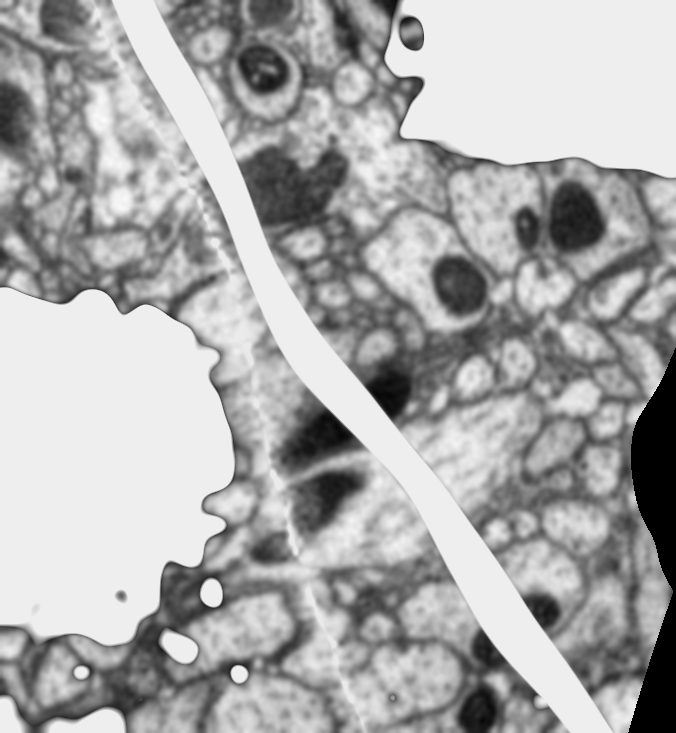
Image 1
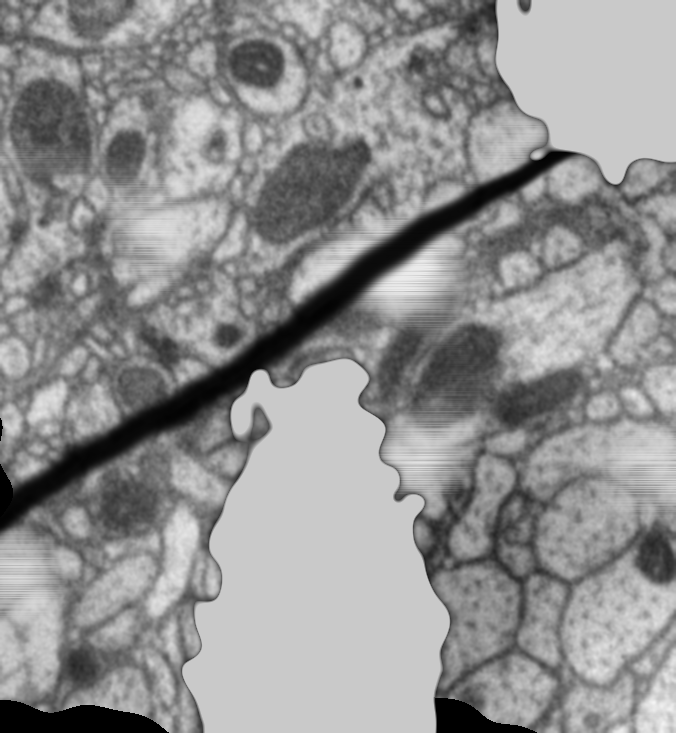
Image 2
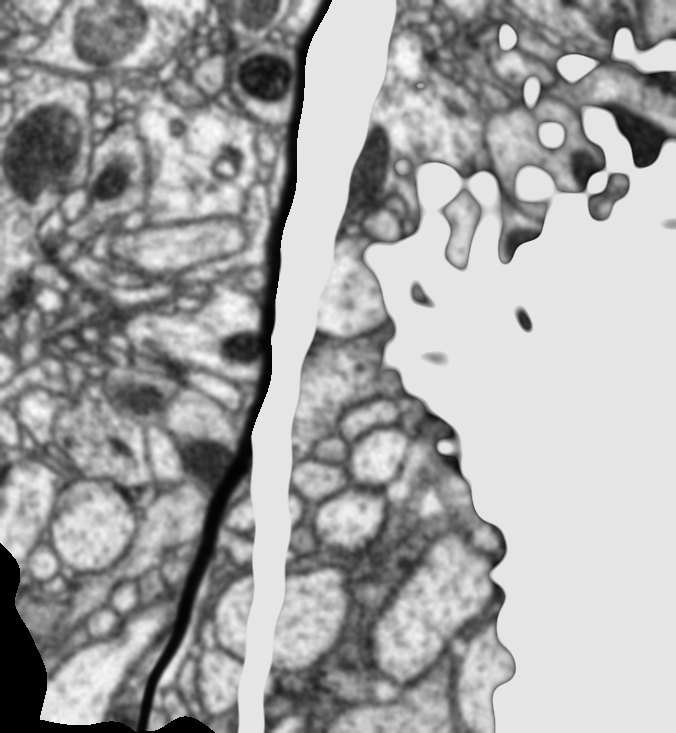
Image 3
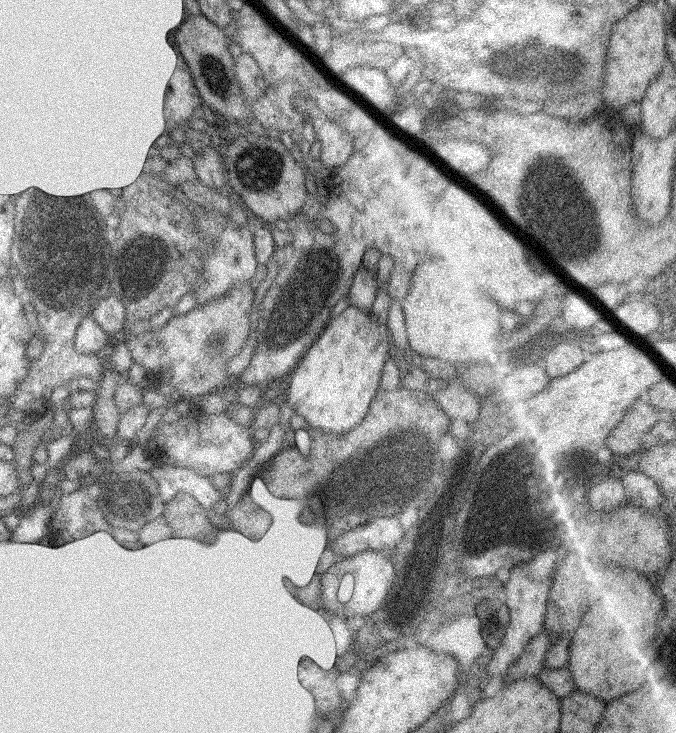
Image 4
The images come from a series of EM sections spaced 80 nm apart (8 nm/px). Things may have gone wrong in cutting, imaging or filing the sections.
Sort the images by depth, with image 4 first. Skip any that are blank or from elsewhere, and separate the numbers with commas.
4, 2, 3, 1

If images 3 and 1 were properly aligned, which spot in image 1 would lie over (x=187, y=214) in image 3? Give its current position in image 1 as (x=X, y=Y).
(x=123, y=214)

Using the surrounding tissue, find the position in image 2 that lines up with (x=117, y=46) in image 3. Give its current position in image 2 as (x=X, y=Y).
(x=107, y=26)

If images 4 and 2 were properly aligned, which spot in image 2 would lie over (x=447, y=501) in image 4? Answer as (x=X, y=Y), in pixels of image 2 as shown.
(x=411, y=356)

